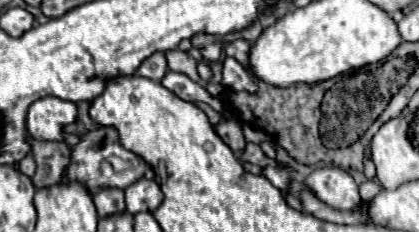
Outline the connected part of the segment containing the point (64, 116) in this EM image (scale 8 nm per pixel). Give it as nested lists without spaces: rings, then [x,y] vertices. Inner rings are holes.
[[[45,96],[35,100],[27,112],[27,132],[35,140],[61,140],[63,126],[75,122],[77,106],[73,102]]]

